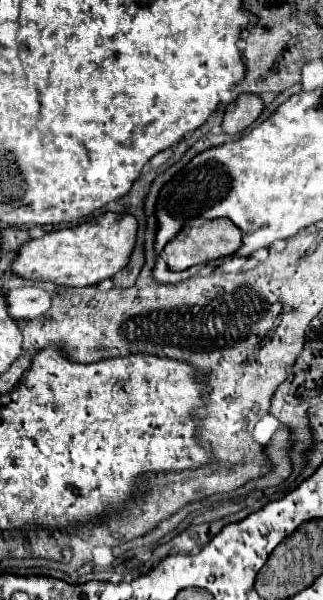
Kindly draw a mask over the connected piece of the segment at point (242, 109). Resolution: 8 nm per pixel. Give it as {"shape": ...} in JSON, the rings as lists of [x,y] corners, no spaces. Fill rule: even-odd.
{"shape":[[[250,94],[238,96],[238,100],[232,102],[224,112],[222,132],[228,136],[236,136],[244,132],[260,116],[262,108],[264,104],[258,96],[250,96]]]}

